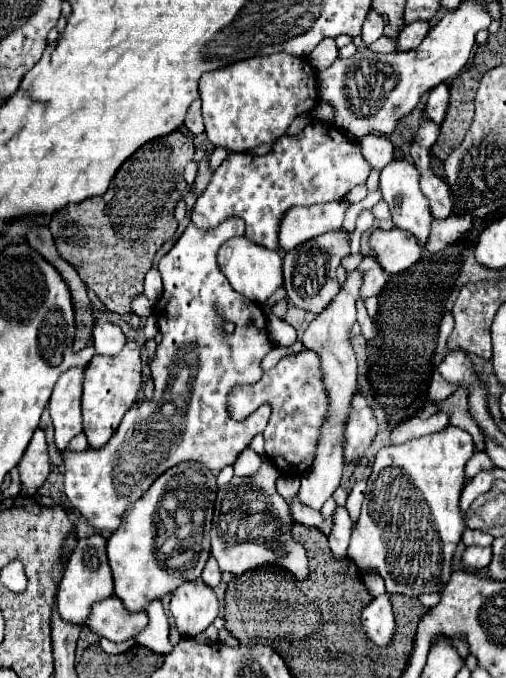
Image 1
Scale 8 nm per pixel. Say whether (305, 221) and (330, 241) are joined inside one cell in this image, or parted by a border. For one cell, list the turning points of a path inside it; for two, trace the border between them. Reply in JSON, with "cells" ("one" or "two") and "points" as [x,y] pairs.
{"cells":"two","points":[[283,252],[297,248],[297,246],[304,244],[307,240],[325,234],[325,232],[336,232],[342,229]]}

